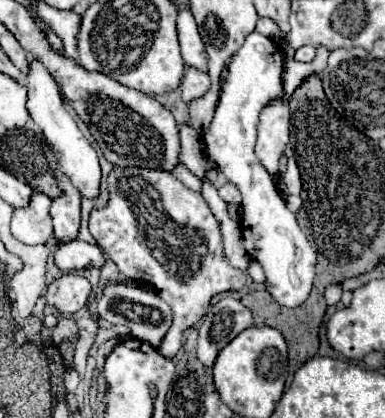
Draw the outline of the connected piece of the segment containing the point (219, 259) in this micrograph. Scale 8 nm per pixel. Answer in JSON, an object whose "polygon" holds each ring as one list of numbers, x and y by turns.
{"polygon":[[115,167,107,177,109,201,89,215,89,231,97,245,115,261,117,269,137,281,147,281,173,311,173,327,157,349,173,359,183,343,183,333,209,309,213,295,239,291,247,271,233,269,223,253,217,219,201,193,185,187,173,173,145,167]]}

